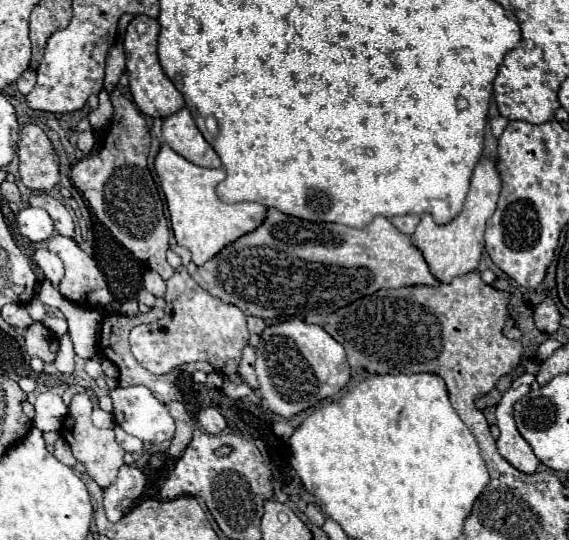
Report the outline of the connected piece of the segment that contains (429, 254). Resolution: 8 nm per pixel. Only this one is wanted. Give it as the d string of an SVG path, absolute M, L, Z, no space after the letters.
M485 157L481 165L475 167L473 177L471 177L471 189L467 193L463 211L453 221L445 225L437 225L431 215L421 217L421 223L417 225L413 233L413 243L415 247L421 249L431 273L441 283L449 283L453 277L459 277L477 269L481 251L485 249L485 243L483 243L485 223L495 213L499 191L501 191L501 175L497 173L497 161Z

